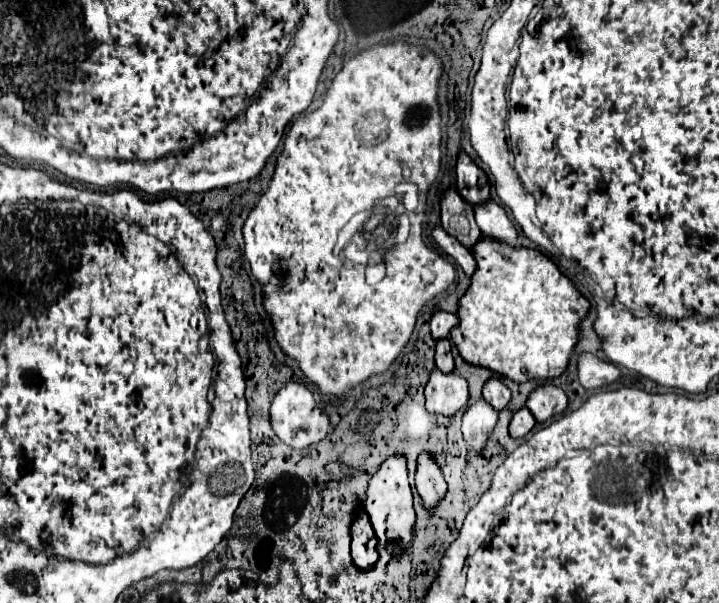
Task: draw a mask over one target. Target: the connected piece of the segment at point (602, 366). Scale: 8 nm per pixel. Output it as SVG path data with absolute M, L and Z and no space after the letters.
M593 354L579 356L579 382L585 390L597 390L621 380L621 372L615 364L599 360Z

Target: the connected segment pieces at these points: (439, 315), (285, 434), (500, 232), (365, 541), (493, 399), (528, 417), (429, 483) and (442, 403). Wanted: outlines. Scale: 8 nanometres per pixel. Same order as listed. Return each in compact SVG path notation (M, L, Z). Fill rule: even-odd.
M435 312L433 318L431 318L431 336L435 340L441 340L441 338L449 338L449 332L459 324L457 316L455 314L449 314L449 312Z
M287 382L273 398L271 408L271 428L275 432L275 436L279 436L281 442L285 442L289 448L295 450L303 450L307 446L313 446L317 442L321 442L327 434L329 434L329 418L327 414L315 404L313 394L297 382Z
M489 202L485 206L475 206L475 220L483 236L503 242L507 246L515 246L515 248L519 246L517 230L499 204Z
M357 510L357 520L351 526L351 556L353 564L361 572L373 570L379 554L377 554L377 536L369 524L369 518L365 516L365 510Z
M491 378L483 386L483 400L487 400L487 404L491 404L497 412L501 412L509 404L511 392L499 378Z
M521 408L519 412L515 412L515 416L513 416L511 424L509 424L509 434L511 434L511 438L521 438L527 432L531 432L533 426L535 426L533 414L527 408Z
M429 454L419 456L415 486L417 486L417 492L419 492L427 512L435 510L447 494L447 482L443 480L441 468L435 464L435 460Z
M435 368L425 386L425 398L429 412L451 418L469 404L467 382L459 374L443 374Z

